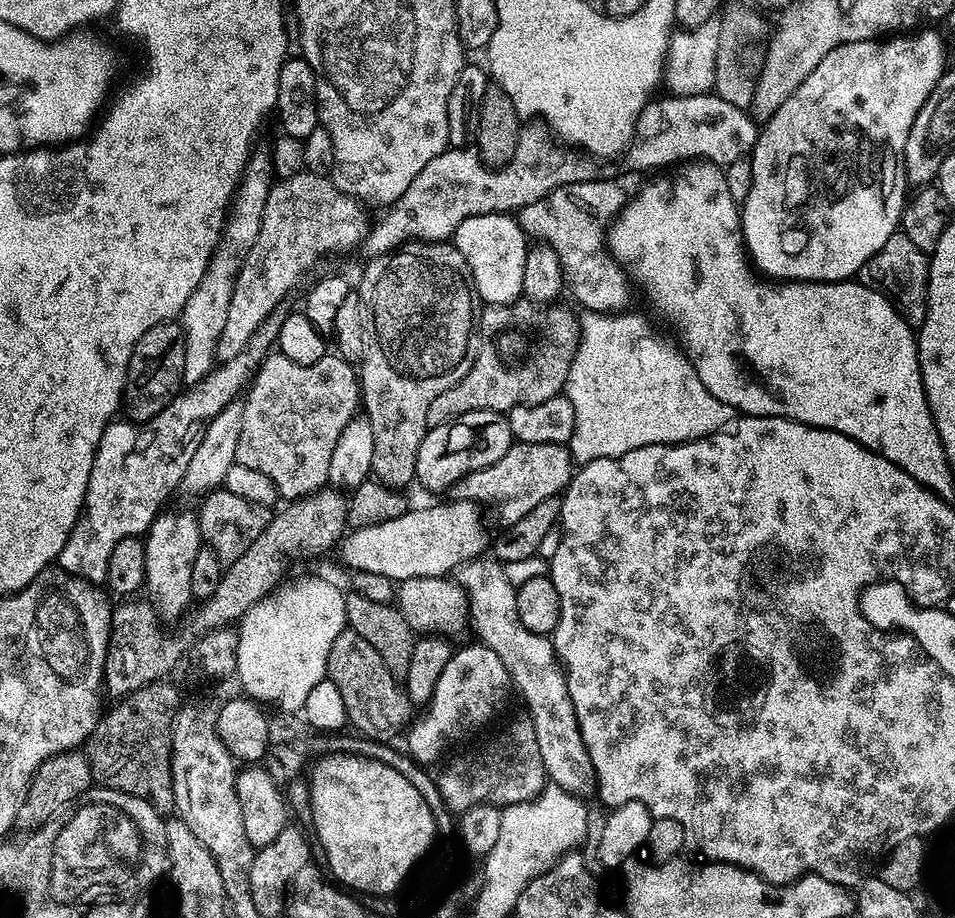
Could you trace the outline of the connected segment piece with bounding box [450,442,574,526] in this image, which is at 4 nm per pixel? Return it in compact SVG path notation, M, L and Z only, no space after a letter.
M513 443L510 450L506 450L506 454L502 454L502 458L498 458L498 462L494 462L488 468L483 468L477 472L471 472L469 476L464 476L450 490L452 500L470 500L477 505L497 504L500 507L501 525L507 526L518 522L518 518L522 518L522 514L530 514L530 510L534 510L534 506L538 502L542 502L551 496L560 496L564 489L568 487L568 481L574 475L574 461L572 453L565 445L562 444L522 444Z

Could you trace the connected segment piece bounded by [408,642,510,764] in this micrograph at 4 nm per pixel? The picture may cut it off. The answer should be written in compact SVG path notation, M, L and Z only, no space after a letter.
M473 642L469 648L457 647L438 686L434 686L432 701L426 705L424 717L408 732L408 748L420 764L432 764L444 752L451 740L460 740L467 732L480 728L496 712L504 700L504 691L510 688L510 677L502 658L486 645Z

